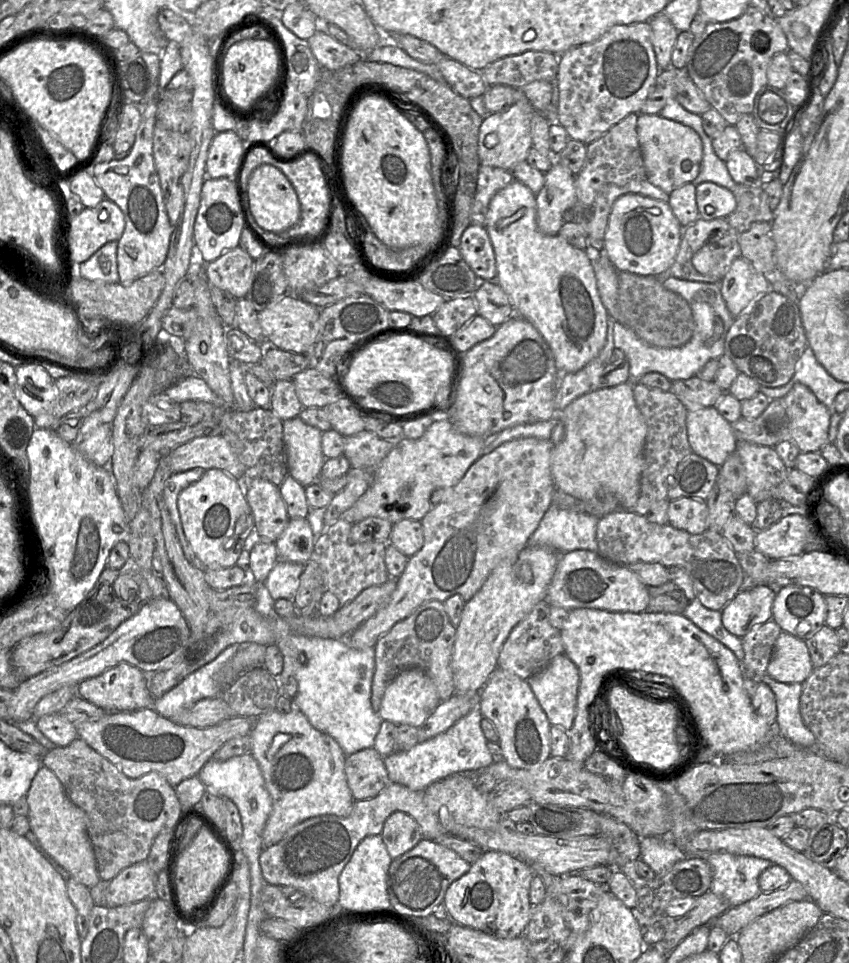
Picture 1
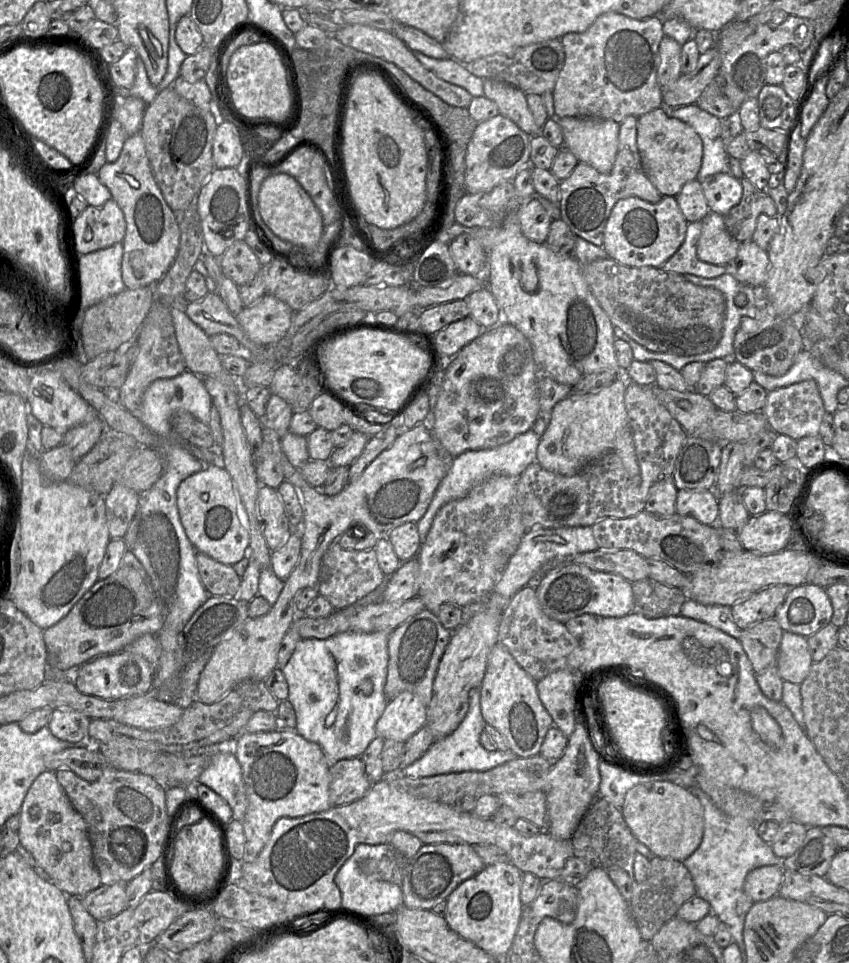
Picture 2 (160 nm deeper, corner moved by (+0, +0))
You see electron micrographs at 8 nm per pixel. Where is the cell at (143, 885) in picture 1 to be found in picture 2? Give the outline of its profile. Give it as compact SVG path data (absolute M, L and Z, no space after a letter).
M126 884L101 885L81 898L84 908L96 921L118 915L127 908Z

